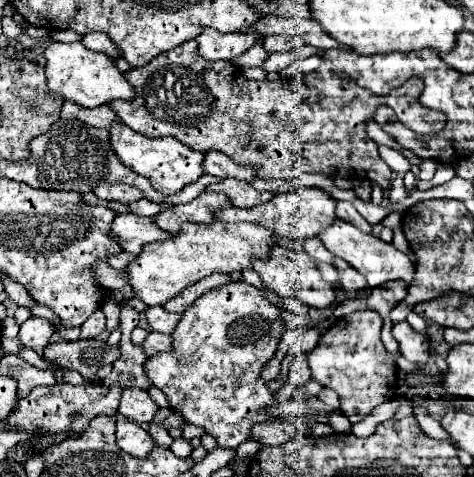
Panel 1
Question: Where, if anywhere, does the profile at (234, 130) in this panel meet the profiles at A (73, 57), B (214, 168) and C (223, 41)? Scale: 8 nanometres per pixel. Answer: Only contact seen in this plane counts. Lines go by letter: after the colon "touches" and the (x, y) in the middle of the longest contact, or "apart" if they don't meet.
A: touches (131, 87)
B: touches (233, 160)
C: touches (207, 59)

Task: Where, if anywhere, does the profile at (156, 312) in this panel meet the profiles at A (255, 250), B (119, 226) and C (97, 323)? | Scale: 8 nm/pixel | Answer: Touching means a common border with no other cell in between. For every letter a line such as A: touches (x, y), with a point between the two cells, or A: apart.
A: touches (155, 305)
B: apart
C: apart

